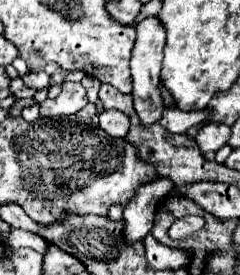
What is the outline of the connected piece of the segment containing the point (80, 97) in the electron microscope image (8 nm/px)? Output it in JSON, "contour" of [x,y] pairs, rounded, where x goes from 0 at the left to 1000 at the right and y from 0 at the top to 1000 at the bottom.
{"contour":[[[271,298],[254,305],[254,335],[238,356],[196,356],[179,378],[163,378],[171,422],[238,429],[238,422],[288,422],[321,415],[363,378],[363,335],[329,298]]]}

